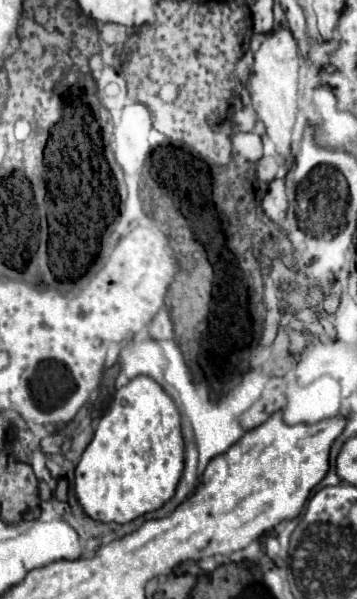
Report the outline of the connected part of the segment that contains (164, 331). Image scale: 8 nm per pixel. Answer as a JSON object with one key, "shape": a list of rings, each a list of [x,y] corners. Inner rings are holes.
{"shape":[[[162,308],[154,320],[150,322],[150,338],[154,340],[168,340],[174,336],[174,326],[172,326],[172,318],[170,312],[166,308]]]}

